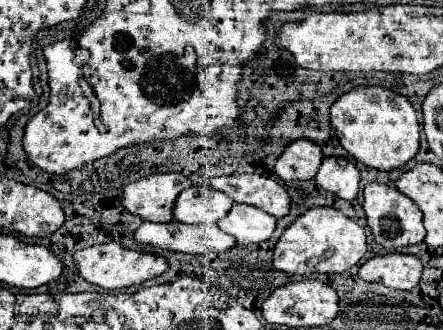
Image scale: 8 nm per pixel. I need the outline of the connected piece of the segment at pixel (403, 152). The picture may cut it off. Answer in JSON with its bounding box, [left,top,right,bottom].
[331,86,419,172]

